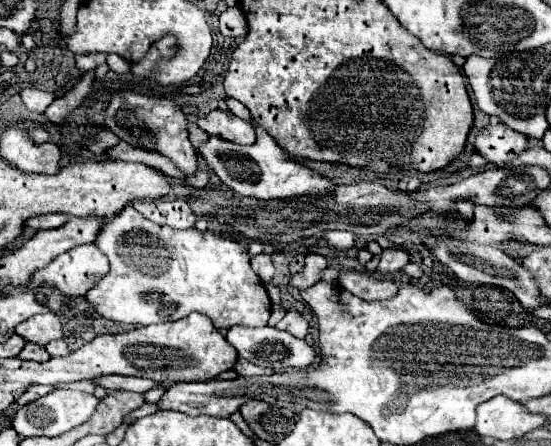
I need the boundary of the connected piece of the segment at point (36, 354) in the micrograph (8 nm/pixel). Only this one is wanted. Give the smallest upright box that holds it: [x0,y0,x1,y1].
[19,342,51,362]

